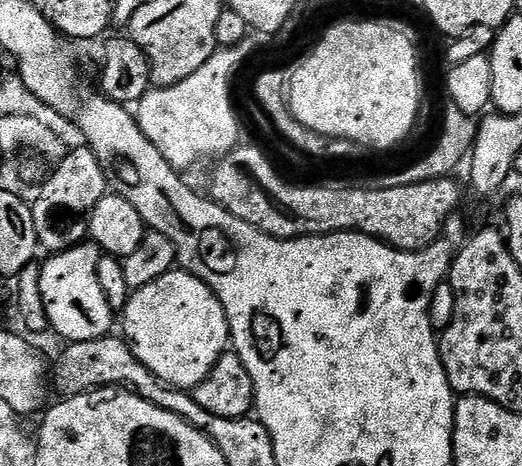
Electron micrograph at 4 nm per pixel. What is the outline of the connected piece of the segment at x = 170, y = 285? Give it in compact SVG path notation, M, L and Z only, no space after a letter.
M183 270L162 274L158 282L135 289L123 310L124 332L132 353L153 376L181 390L196 388L230 344L228 319L218 298L198 277Z

